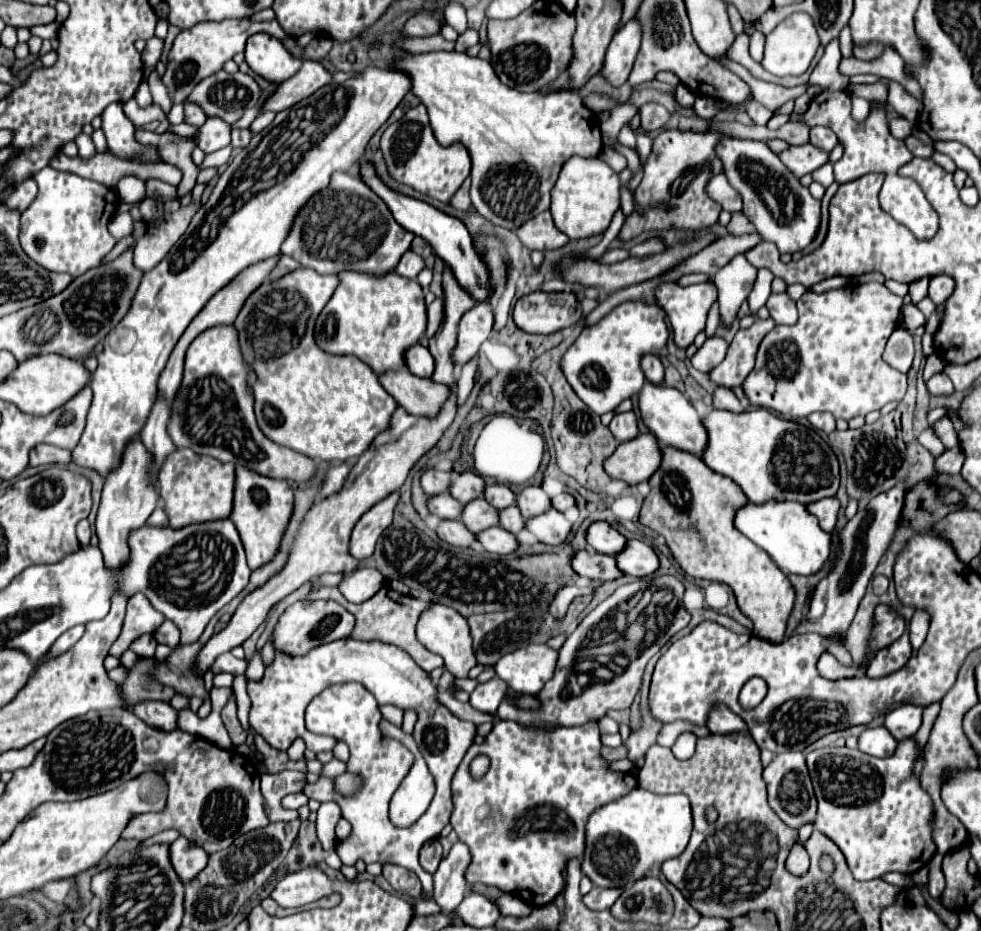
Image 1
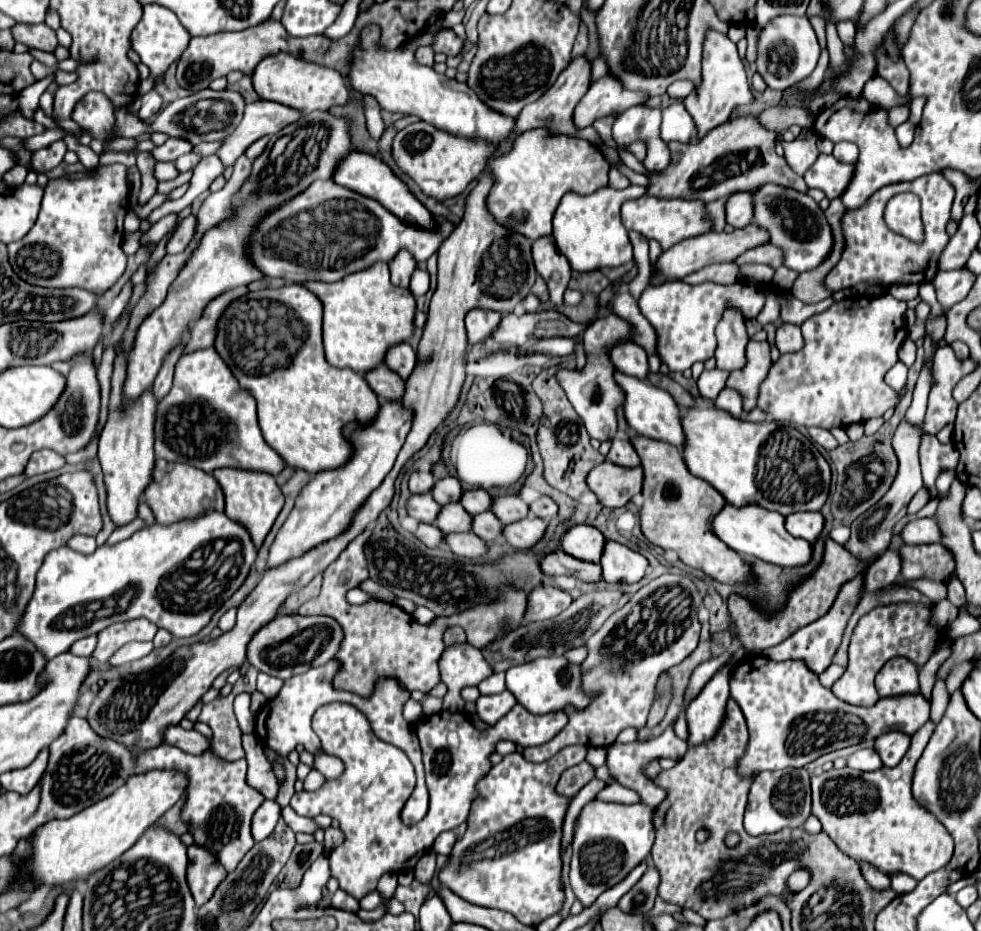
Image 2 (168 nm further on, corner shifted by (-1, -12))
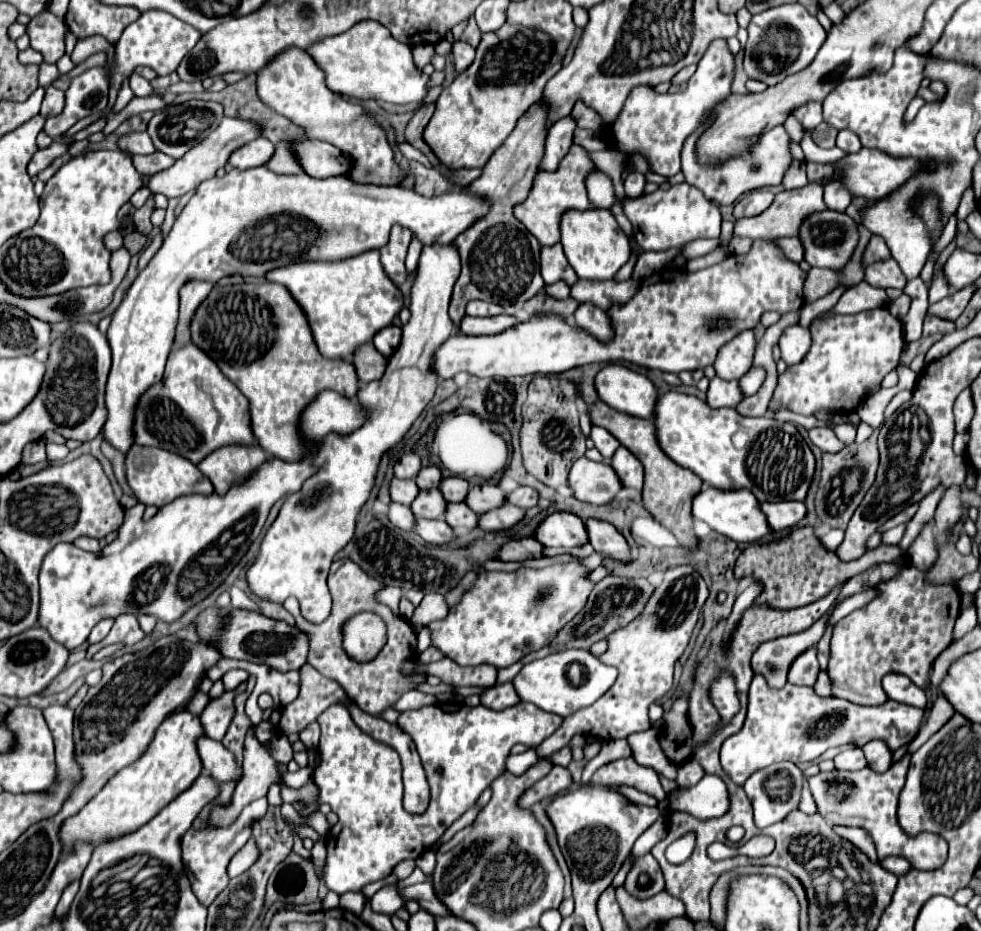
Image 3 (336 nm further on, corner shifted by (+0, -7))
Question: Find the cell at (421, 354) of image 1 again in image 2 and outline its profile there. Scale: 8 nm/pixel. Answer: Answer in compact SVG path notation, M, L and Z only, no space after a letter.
M402 343L398 347L390 349L390 355L386 355L386 365L396 371L402 379L408 379L416 365L416 353L408 343Z

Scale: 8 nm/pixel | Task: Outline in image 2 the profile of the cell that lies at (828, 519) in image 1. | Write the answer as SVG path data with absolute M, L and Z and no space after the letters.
M810 511L792 513L786 517L786 529L794 537L802 537L810 543L816 543L816 539L824 529L824 517L822 513L810 513Z

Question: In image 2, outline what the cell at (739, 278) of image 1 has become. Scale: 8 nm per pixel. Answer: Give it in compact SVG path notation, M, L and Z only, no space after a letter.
M726 307L718 327L716 327L716 367L734 371L744 365L744 347L748 343L748 333L744 327L744 317L738 309Z

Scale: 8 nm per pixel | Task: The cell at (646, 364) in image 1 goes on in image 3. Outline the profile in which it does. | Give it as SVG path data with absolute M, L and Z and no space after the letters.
M591 302L579 304L579 308L575 310L575 322L579 328L589 330L589 334L593 334L599 340L609 340L613 336L613 330L609 326L609 318L607 318L605 310L597 308Z

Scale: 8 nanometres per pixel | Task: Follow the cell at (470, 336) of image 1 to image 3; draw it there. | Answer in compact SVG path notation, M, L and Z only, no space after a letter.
M471 300L467 304L467 314L473 316L493 316L493 314L501 314L503 308L499 304L491 304L491 302L483 302L483 300Z

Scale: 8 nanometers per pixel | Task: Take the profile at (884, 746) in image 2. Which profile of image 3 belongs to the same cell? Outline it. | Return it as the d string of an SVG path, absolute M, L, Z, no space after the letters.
M869 742L863 746L863 754L867 760L867 766L875 772L885 772L891 766L891 754L889 748L883 742Z

